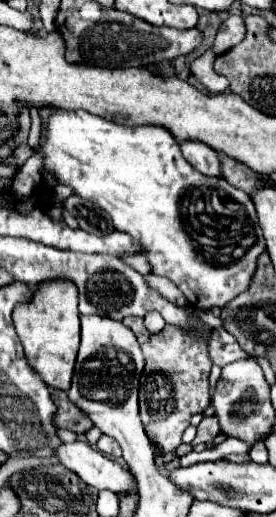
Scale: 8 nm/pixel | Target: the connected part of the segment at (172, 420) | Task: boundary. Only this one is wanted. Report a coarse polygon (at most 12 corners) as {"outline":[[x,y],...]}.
{"outline":[[125,318],[143,350],[139,414],[155,456],[211,400],[209,342]]}

